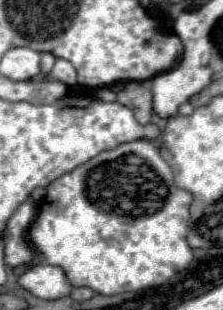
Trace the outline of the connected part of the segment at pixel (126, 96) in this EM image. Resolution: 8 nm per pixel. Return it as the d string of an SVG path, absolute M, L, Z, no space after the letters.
M132 82L118 92L118 102L124 106L134 106L132 112L138 122L146 124L152 118L152 90L144 84Z

